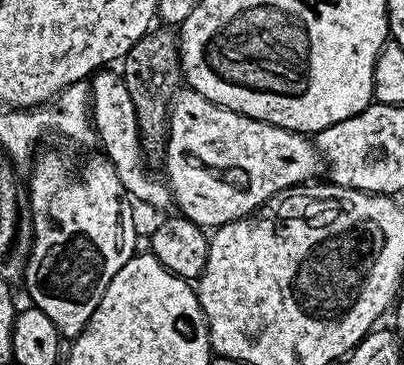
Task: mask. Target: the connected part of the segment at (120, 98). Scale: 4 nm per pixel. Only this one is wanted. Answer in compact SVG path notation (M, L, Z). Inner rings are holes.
M105 67L92 74L90 78L90 112L95 140L100 140L103 156L114 167L118 179L122 183L125 194L133 202L141 201L152 209L164 209L173 204L172 191L167 180L155 177L153 170L144 160L144 152L140 146L138 119L134 116L134 103L130 99L130 91L126 91L126 83L115 68Z

